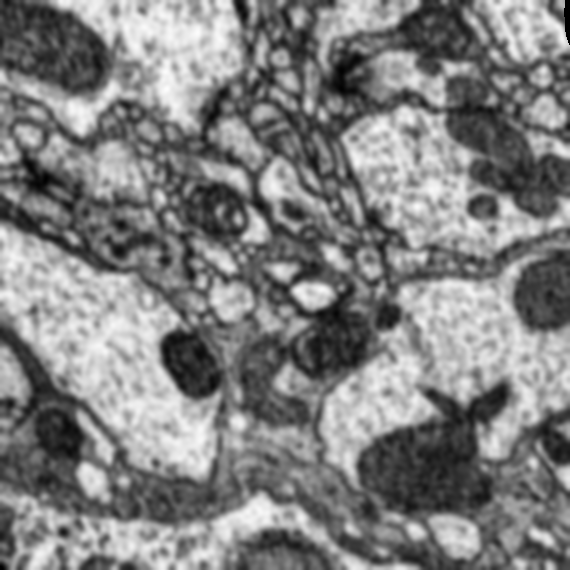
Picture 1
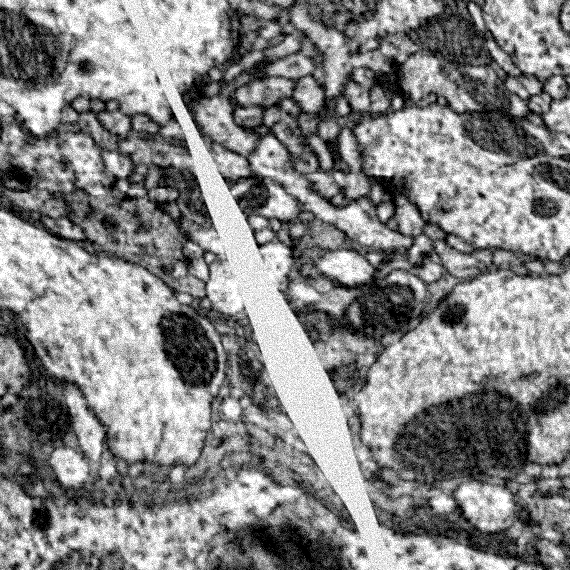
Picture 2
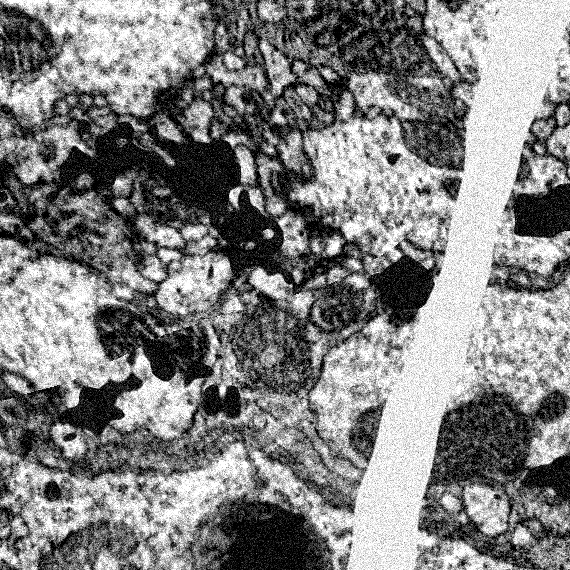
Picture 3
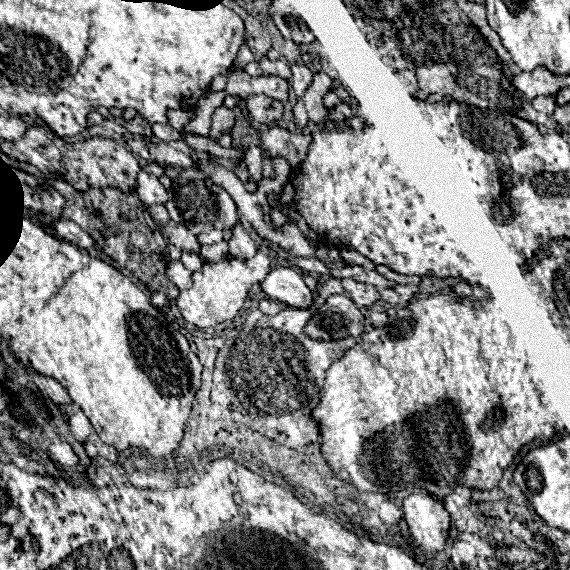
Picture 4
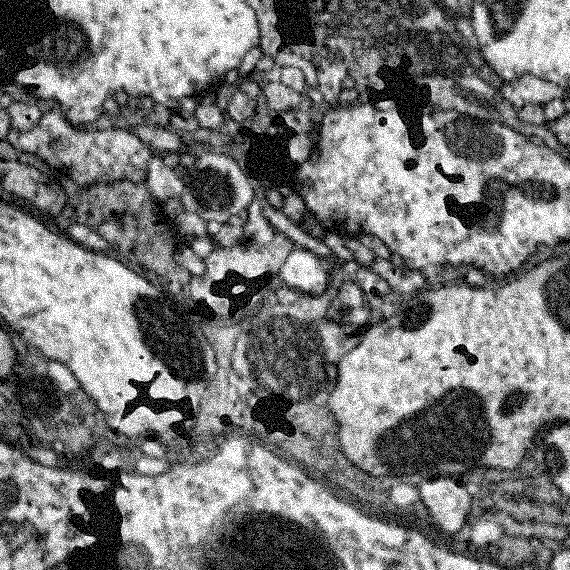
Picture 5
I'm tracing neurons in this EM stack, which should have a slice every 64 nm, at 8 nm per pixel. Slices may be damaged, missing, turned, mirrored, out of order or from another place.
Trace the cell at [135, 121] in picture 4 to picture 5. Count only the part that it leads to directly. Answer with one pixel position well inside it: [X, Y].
[159, 116]

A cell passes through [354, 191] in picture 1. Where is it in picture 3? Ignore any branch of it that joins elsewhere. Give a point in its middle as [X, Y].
[335, 243]

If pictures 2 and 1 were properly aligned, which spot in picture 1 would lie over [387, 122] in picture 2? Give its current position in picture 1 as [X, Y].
[361, 119]

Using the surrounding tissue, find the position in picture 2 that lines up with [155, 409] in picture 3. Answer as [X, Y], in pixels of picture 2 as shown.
[163, 427]

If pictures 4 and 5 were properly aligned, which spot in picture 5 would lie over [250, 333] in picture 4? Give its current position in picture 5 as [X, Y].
[265, 321]

